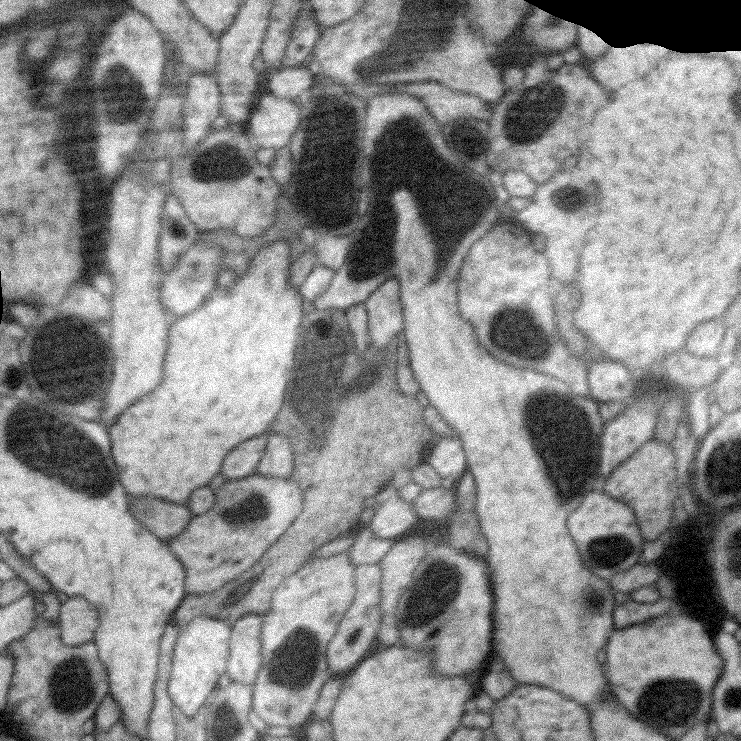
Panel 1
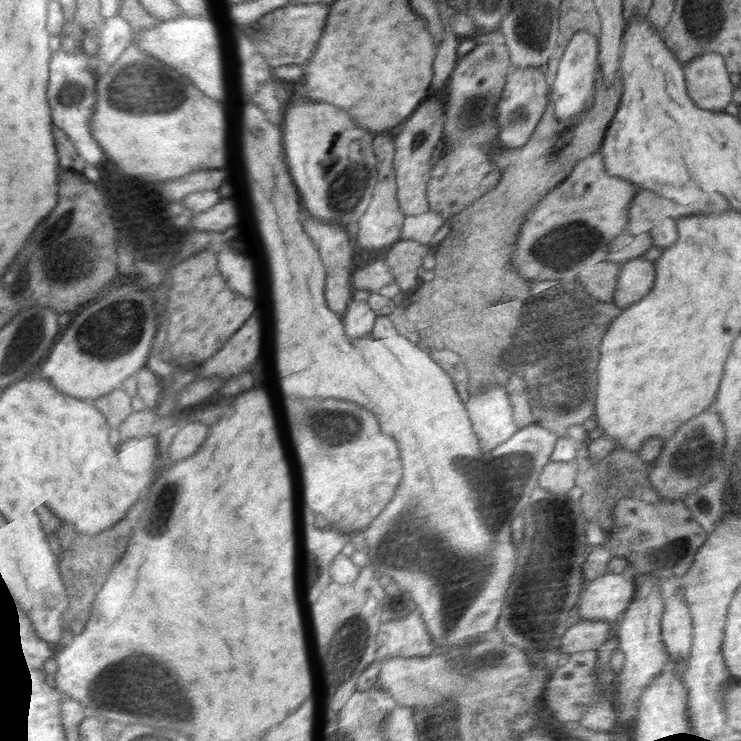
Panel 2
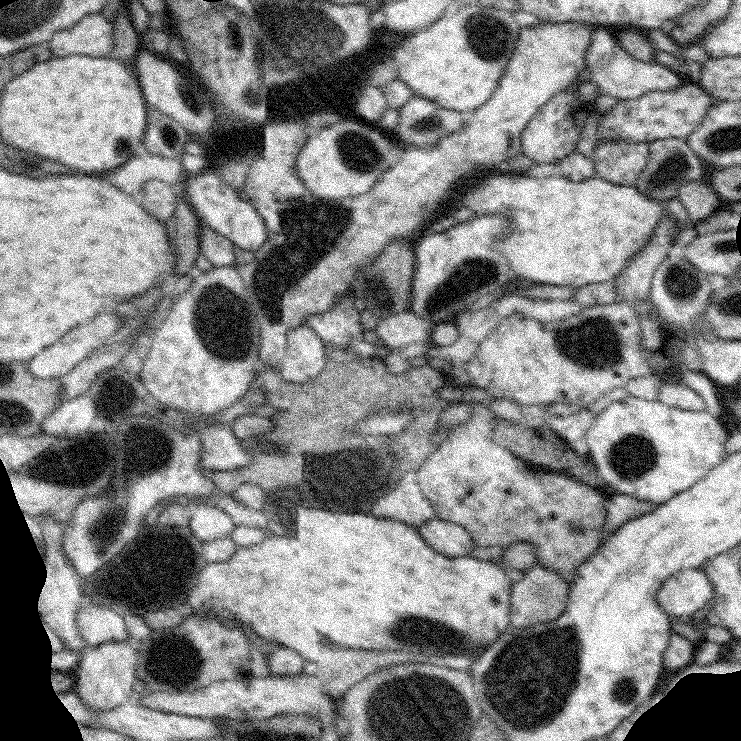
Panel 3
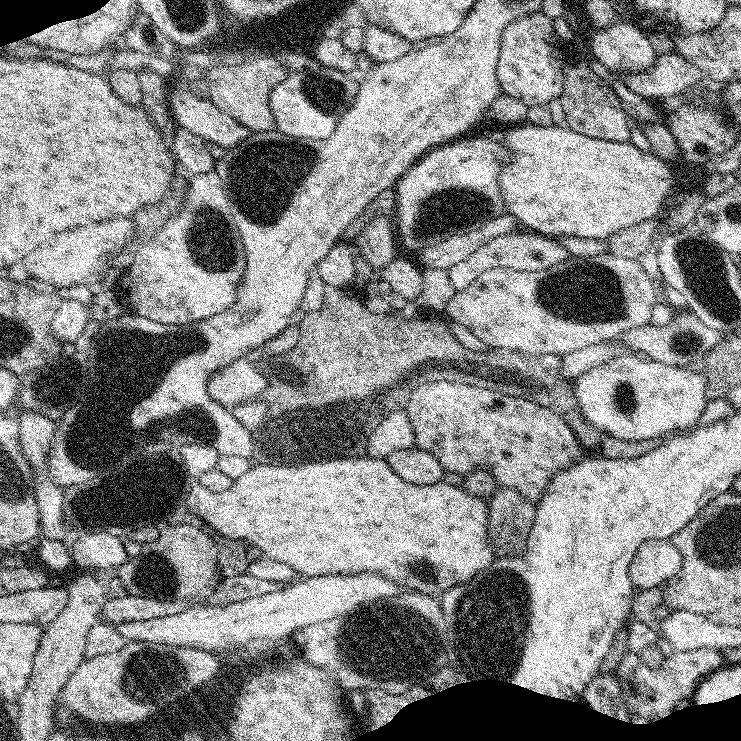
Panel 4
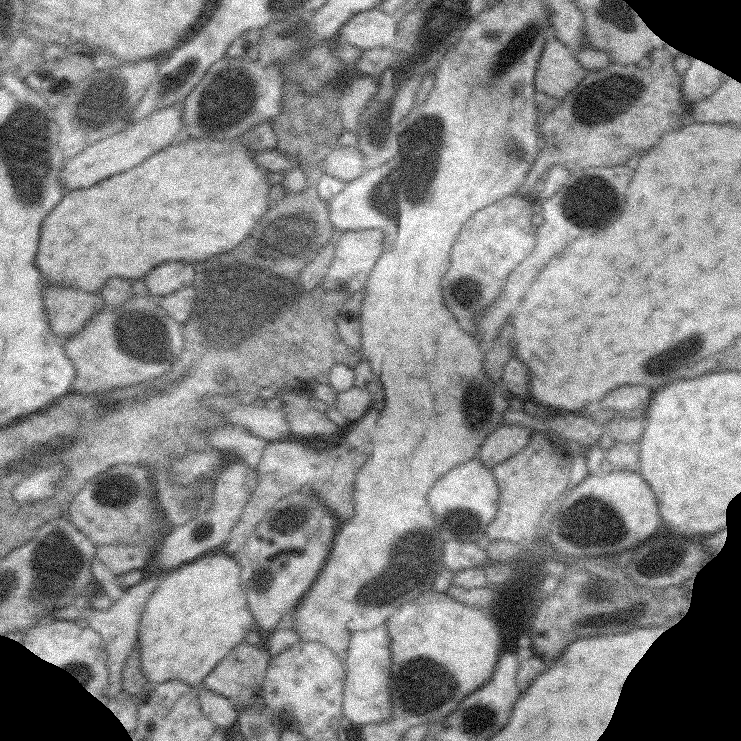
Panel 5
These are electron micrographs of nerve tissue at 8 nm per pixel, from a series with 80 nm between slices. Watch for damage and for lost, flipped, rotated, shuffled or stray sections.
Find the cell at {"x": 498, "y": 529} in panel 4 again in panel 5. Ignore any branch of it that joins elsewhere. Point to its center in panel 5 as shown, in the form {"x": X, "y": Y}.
{"x": 68, "y": 311}

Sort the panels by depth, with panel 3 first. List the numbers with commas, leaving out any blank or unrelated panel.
3, 4, 1, 2, 5

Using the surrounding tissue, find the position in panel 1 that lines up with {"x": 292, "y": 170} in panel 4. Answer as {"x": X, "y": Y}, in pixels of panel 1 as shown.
{"x": 554, "y": 473}

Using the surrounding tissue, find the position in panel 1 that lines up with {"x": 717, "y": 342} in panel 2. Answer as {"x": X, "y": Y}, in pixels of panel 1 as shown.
{"x": 174, "y": 391}

